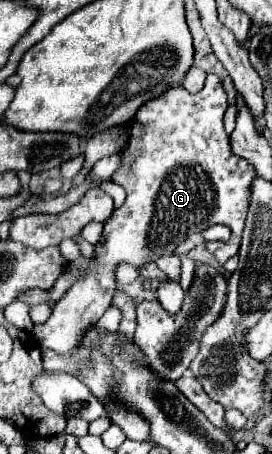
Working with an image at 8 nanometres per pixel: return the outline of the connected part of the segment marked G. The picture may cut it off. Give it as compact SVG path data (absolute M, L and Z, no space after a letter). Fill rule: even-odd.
M214 73L206 77L206 85L200 93L190 95L186 89L176 87L166 95L148 101L130 121L132 135L128 137L126 149L122 153L122 167L114 173L114 181L120 183L126 191L126 201L120 209L112 213L112 217L104 223L102 241L96 245L96 261L84 273L84 279L74 283L68 293L56 303L50 319L44 325L34 325L32 335L40 343L40 347L48 347L60 355L76 353L86 331L104 315L110 307L114 295L114 273L120 261L132 263L134 267L144 267L148 261L158 259L160 255L174 251L182 241L182 223L184 223L184 239L190 233L200 233L210 225L222 223L232 229L234 241L242 239L246 209L250 205L250 185L254 183L254 167L242 159L232 155L228 133L224 131L224 113L228 109L226 91L222 79Z

